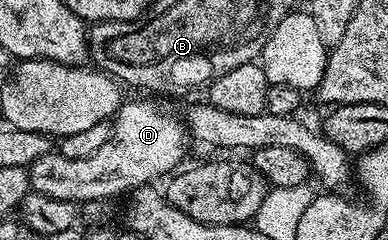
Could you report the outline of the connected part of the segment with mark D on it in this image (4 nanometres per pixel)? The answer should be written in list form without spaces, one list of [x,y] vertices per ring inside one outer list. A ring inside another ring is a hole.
[[[128,100],[117,110],[111,123],[110,140],[90,156],[71,158],[53,152],[34,160],[34,164],[27,167],[31,189],[38,194],[77,204],[100,202],[103,198],[127,195],[139,186],[155,183],[155,178],[163,179],[181,165],[179,162],[184,158],[184,145],[190,142],[190,134],[181,119],[179,122],[162,107],[152,102]]]

